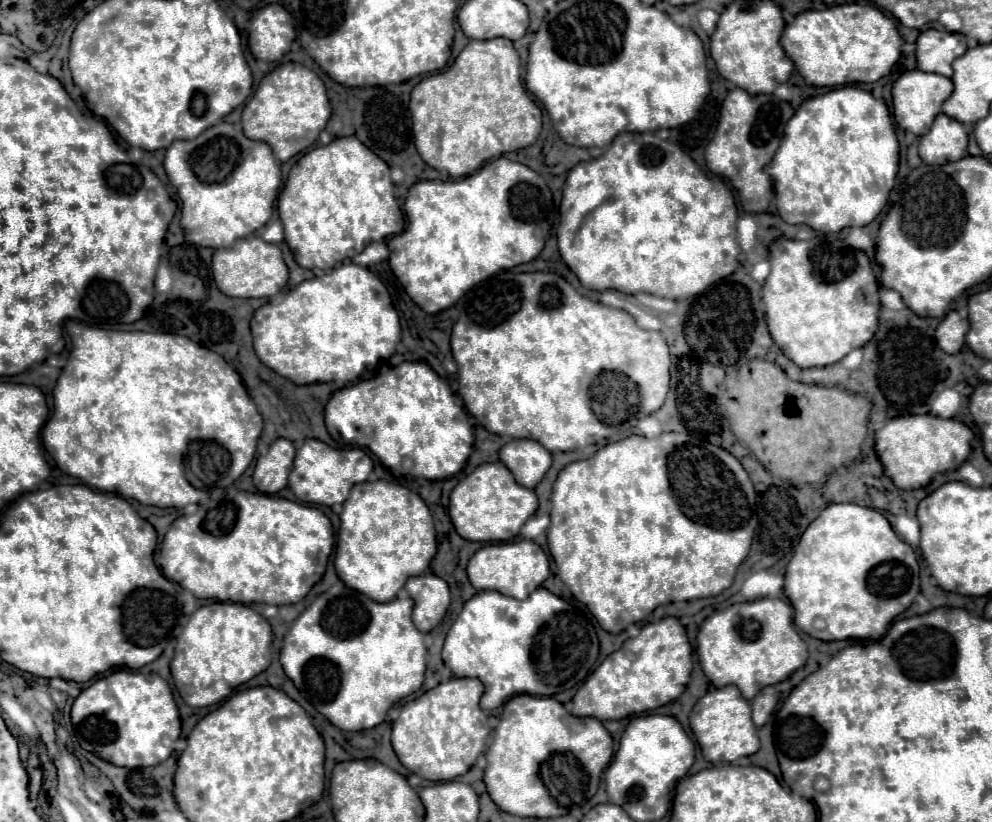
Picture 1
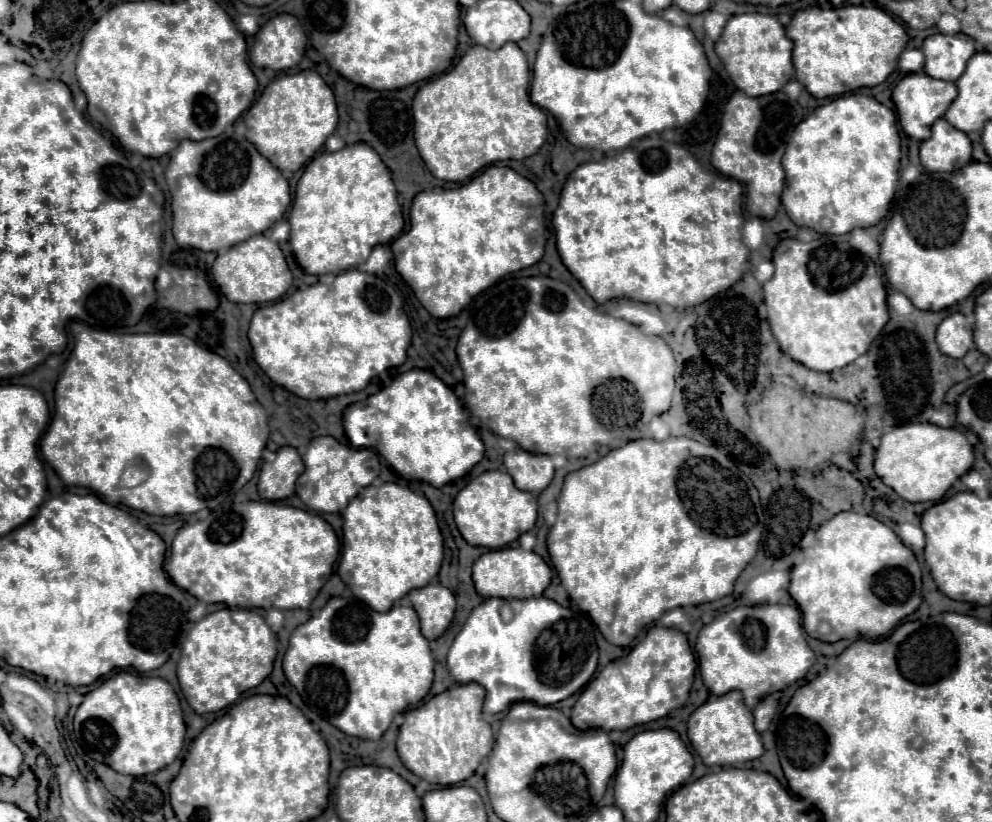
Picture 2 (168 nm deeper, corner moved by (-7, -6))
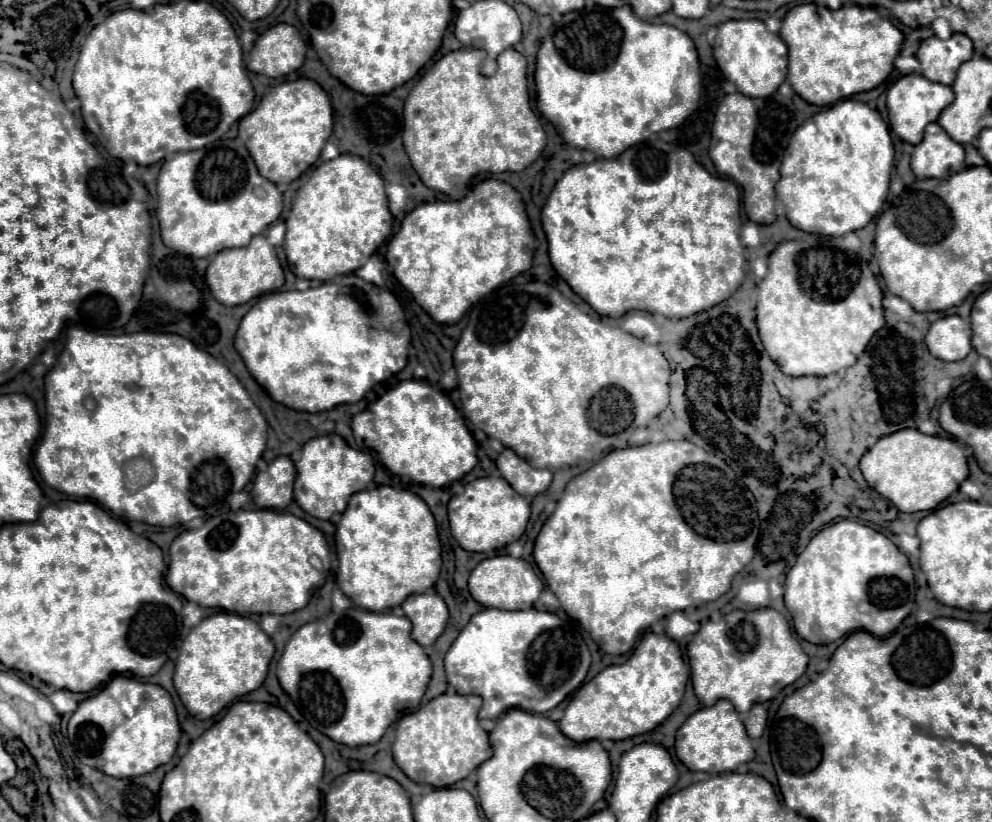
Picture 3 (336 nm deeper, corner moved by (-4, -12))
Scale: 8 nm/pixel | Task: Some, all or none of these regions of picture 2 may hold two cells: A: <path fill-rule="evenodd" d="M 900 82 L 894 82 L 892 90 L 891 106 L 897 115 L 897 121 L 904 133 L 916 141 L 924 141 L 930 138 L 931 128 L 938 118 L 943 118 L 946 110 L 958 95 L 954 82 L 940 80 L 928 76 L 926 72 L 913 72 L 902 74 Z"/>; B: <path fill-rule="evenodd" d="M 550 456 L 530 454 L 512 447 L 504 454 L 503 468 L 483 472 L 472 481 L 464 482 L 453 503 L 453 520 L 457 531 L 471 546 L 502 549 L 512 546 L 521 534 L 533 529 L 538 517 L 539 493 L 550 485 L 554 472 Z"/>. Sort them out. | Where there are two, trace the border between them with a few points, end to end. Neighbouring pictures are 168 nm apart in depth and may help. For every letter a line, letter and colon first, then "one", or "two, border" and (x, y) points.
A: one
B: two, border (503, 467), (516, 486), (522, 490), (534, 492), (537, 495)

